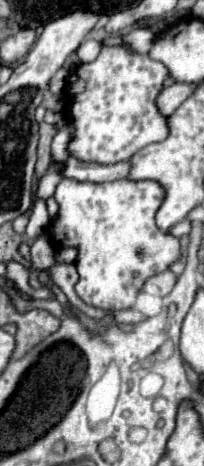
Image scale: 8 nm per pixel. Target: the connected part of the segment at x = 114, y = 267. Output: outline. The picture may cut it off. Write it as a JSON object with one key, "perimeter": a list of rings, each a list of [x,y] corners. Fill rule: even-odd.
{"perimeter":[[[64,178],[56,186],[54,198],[58,202],[58,214],[50,218],[46,234],[50,238],[50,244],[56,250],[64,250],[64,248],[78,250],[78,256],[74,262],[80,276],[76,282],[76,294],[90,306],[96,306],[102,310],[132,308],[138,292],[144,286],[144,280],[160,272],[166,272],[182,256],[180,238],[156,228],[156,212],[160,210],[160,204],[164,202],[164,188],[160,188],[156,180],[136,182],[136,180],[124,178],[116,182],[96,184],[96,182],[78,182],[78,180]]]}

